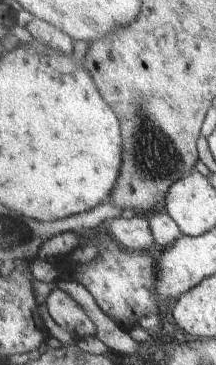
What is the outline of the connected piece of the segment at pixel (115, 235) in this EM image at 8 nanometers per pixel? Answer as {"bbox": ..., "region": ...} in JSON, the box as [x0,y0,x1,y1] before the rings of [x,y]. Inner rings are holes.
{"bbox":[108,213,156,251],"region":[[[136,213],[129,218],[115,217],[109,222],[108,233],[111,239],[128,249],[148,251],[156,245],[147,214]]]}

